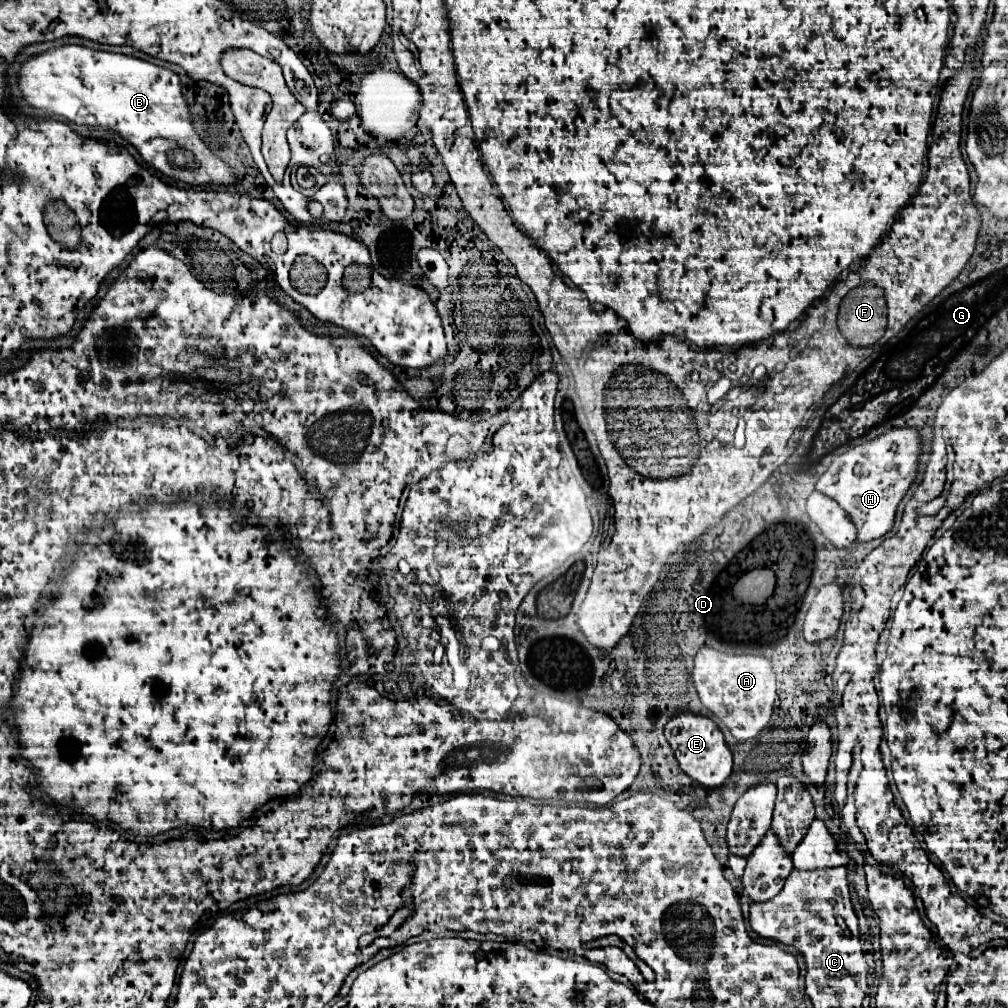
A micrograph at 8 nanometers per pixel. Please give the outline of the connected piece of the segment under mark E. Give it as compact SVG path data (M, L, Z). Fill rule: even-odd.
M683 712L683 714L675 716L671 720L671 724L665 726L665 736L675 752L675 758L679 762L681 770L691 780L695 780L697 784L701 784L707 790L719 788L727 782L727 778L731 776L731 770L733 770L731 750L727 748L723 734L713 720L709 720L705 716L691 714L691 712Z

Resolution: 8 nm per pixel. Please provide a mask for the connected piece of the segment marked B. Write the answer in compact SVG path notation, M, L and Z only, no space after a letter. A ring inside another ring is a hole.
M65 44L65 46L51 48L47 52L35 54L29 60L25 60L17 74L17 86L23 94L23 100L33 110L43 112L43 116L47 116L47 118L67 120L75 126L85 126L85 128L107 128L107 130L119 134L121 138L125 138L129 144L133 144L137 148L141 158L147 164L151 164L153 170L161 172L163 176L167 176L171 180L195 184L195 186L213 182L213 174L215 174L215 184L219 184L219 186L237 184L241 180L237 176L235 168L229 166L225 160L221 160L211 150L211 146L197 134L197 130L193 126L191 108L183 94L181 78L179 78L179 74L175 74L167 68L161 68L157 64L151 64L151 62L145 62L141 58L127 56L127 54L99 52L99 50L91 50L87 46ZM173 148L187 148L189 152L193 152L199 162L199 168L197 170L173 170L171 162L167 160L167 150L173 150Z

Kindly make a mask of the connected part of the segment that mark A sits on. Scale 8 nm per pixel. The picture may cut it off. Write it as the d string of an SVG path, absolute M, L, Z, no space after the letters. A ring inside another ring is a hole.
M701 648L695 656L693 682L703 706L729 728L735 740L751 740L771 722L775 702L775 672L765 658Z

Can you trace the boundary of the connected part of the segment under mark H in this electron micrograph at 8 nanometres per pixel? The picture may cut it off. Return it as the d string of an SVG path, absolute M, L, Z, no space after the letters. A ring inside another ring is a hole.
M909 428L889 430L865 444L839 454L817 480L815 490L833 498L857 528L857 544L885 536L893 528L895 510L915 480L919 460L919 436Z

